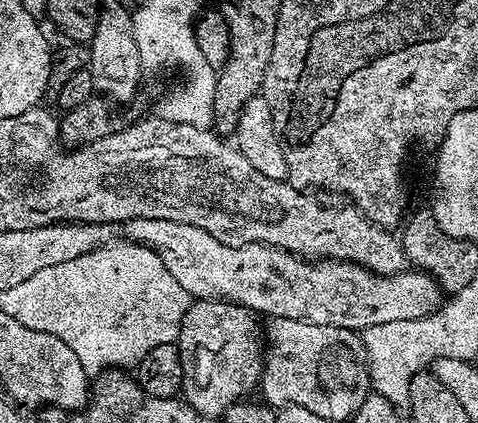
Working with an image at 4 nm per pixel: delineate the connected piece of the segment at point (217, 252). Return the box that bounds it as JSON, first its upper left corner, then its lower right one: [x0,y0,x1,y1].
[124,219,444,333]

